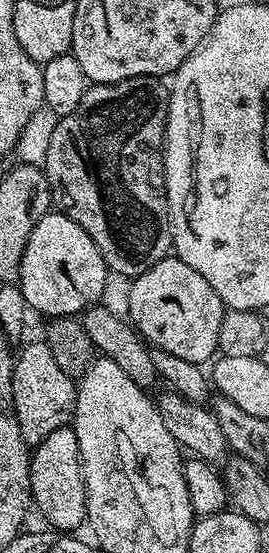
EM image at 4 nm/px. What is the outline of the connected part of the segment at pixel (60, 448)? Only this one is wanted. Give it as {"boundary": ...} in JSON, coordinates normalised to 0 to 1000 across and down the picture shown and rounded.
{"boundary":[[[271,772],[193,778],[164,799],[123,812],[112,828],[112,893],[130,920],[156,924],[190,957],[234,966],[271,964],[309,953],[320,940],[320,881],[305,863],[297,799],[283,799]]]}

